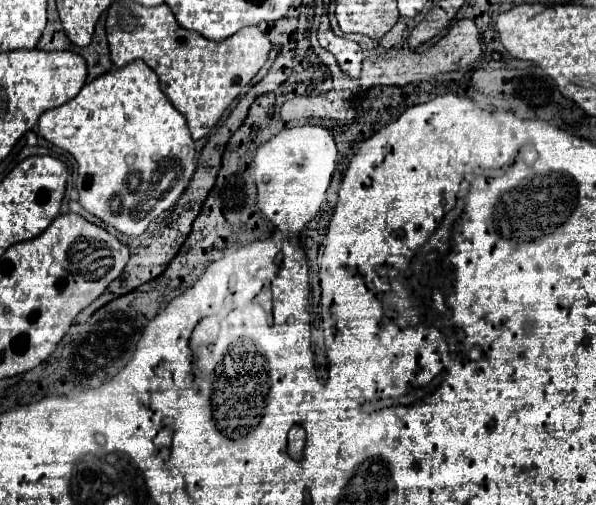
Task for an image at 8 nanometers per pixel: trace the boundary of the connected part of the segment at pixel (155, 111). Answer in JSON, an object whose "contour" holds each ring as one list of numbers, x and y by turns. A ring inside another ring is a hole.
{"contour":[[141,59,125,67,107,71,105,75,87,83,75,99,67,101,61,107,45,111,39,117,39,133,47,141,57,145,59,149,69,151,75,157,79,165,75,189,79,193,81,207,97,215,107,225,117,227,117,231,125,235,141,235,151,219,175,205,177,197,187,189,195,173,195,143,189,135,187,121,163,95,157,75],[133,177,139,177,139,185,131,183],[115,195,123,199,119,213,109,211,109,203]]}

